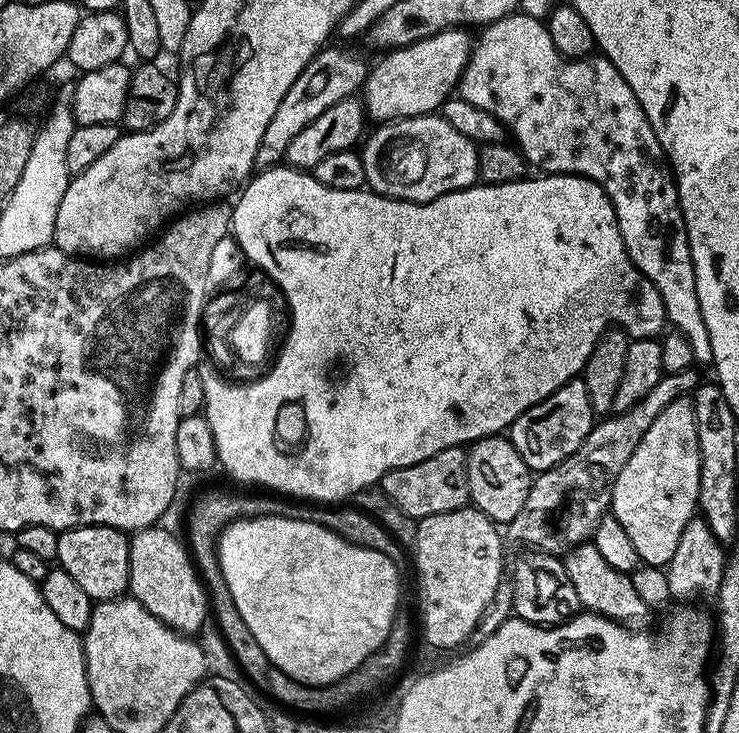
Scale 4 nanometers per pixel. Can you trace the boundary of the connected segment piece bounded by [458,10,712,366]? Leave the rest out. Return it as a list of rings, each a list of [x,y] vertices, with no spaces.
[[[517,10],[511,16],[495,20],[481,32],[484,33],[480,37],[475,37],[468,65],[460,75],[459,99],[470,102],[470,106],[478,106],[478,110],[486,110],[486,114],[499,120],[533,169],[557,176],[584,176],[601,184],[604,193],[612,199],[618,230],[632,265],[650,282],[654,282],[658,294],[662,294],[667,323],[675,331],[681,332],[686,342],[690,342],[697,365],[711,365],[710,330],[706,330],[702,306],[698,306],[696,275],[680,199],[676,193],[676,181],[664,158],[662,146],[626,78],[618,74],[618,70],[603,54],[583,58],[562,55],[554,42],[550,42],[547,23],[538,16],[527,16],[525,12]]]

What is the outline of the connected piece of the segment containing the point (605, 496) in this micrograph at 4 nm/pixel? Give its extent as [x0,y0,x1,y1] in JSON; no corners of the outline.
[507,367,700,554]

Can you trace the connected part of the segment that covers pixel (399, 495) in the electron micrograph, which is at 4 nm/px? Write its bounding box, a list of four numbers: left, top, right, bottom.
[382,447,470,522]

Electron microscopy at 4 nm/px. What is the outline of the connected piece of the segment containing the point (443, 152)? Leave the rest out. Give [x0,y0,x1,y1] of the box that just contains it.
[360,114,478,204]

